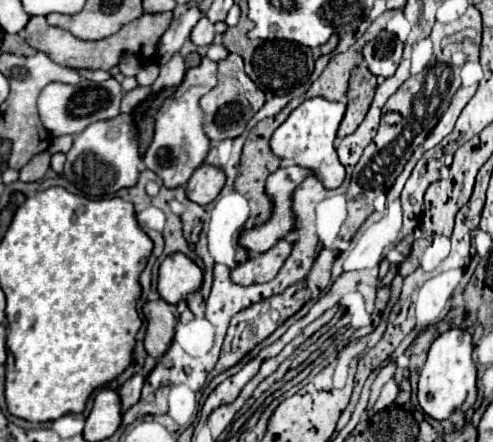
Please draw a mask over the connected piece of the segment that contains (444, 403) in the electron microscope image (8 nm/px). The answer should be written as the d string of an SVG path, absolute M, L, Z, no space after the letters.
M450 328L432 342L418 378L418 402L434 420L446 420L454 410L466 412L476 402L476 364L472 360L472 338L466 330Z

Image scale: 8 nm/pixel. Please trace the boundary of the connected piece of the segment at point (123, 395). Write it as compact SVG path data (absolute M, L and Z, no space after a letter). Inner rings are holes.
M132 376L120 390L120 400L122 400L122 412L126 412L130 406L134 406L140 400L140 390L142 390L144 378L142 376Z

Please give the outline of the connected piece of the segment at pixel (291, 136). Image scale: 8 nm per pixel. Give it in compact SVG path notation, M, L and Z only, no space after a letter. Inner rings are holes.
M312 98L304 100L288 118L282 126L276 128L272 134L270 146L278 158L288 158L294 160L298 166L310 168L316 172L316 176L326 182L326 188L338 188L344 178L346 170L338 160L334 140L336 140L336 130L344 118L346 104L344 102L326 102L324 98Z

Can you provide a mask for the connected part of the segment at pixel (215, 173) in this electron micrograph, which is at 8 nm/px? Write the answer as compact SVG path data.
M202 164L186 186L186 196L196 204L210 204L226 184L226 174L212 164Z

